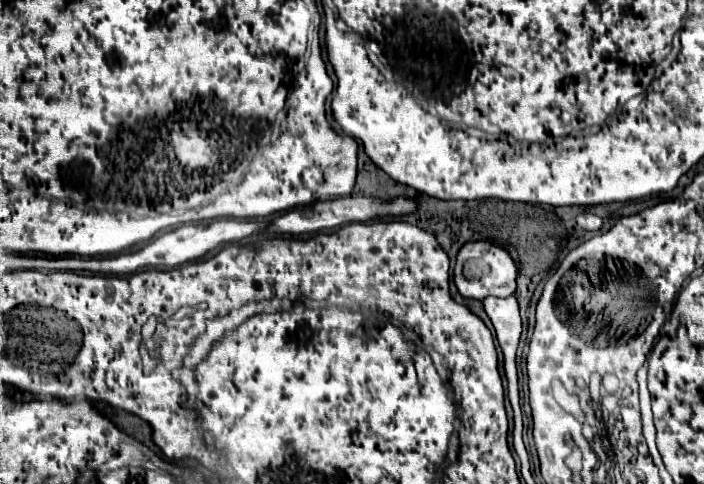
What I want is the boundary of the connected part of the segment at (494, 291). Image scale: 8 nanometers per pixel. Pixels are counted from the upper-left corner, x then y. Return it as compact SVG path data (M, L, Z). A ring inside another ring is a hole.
M480 240L480 242L468 242L460 248L454 268L454 284L458 288L458 294L464 298L476 298L476 300L484 300L486 296L506 298L512 296L516 290L516 274L518 266L504 248ZM480 266L484 268L484 272L480 272L482 270Z

